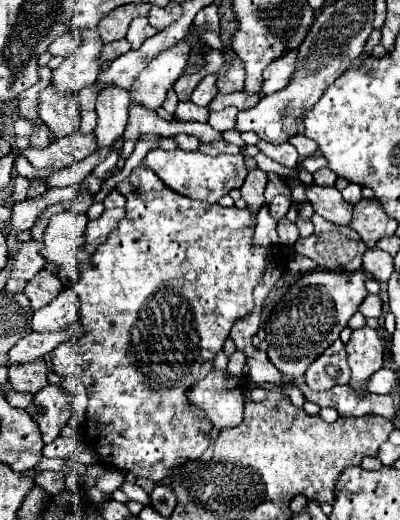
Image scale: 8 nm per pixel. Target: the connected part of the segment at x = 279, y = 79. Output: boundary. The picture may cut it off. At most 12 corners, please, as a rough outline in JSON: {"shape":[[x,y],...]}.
{"shape":[[297,49],[277,57],[263,71],[265,95],[275,93],[293,73]]}

